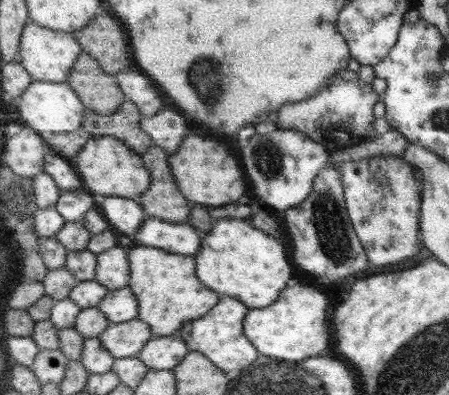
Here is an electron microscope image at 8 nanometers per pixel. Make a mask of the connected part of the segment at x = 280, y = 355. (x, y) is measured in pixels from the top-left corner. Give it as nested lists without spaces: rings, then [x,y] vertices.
[[[296,284],[285,286],[277,301],[263,309],[249,308],[243,322],[245,337],[265,357],[298,362],[310,357],[325,355],[329,349],[329,299],[313,286]]]

